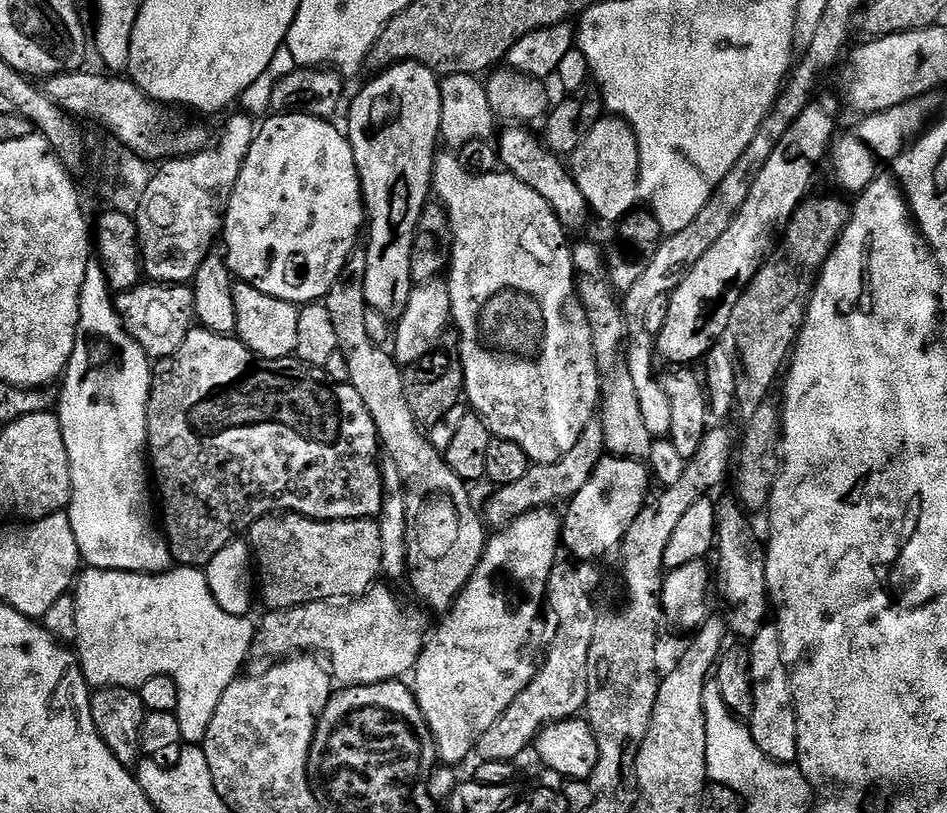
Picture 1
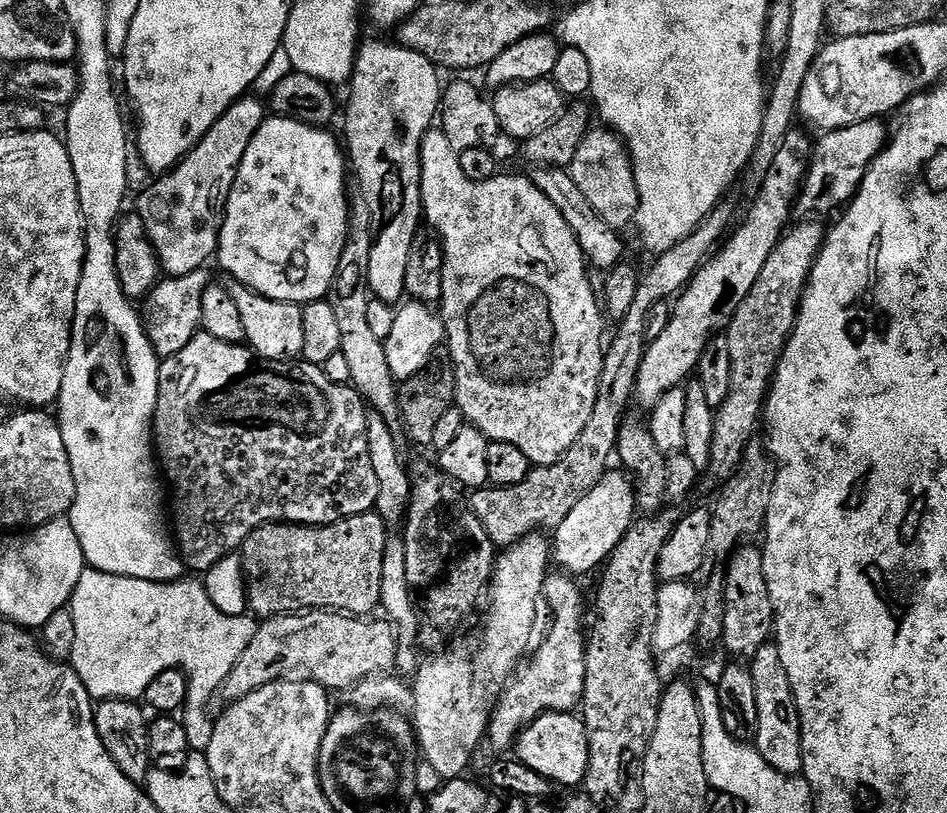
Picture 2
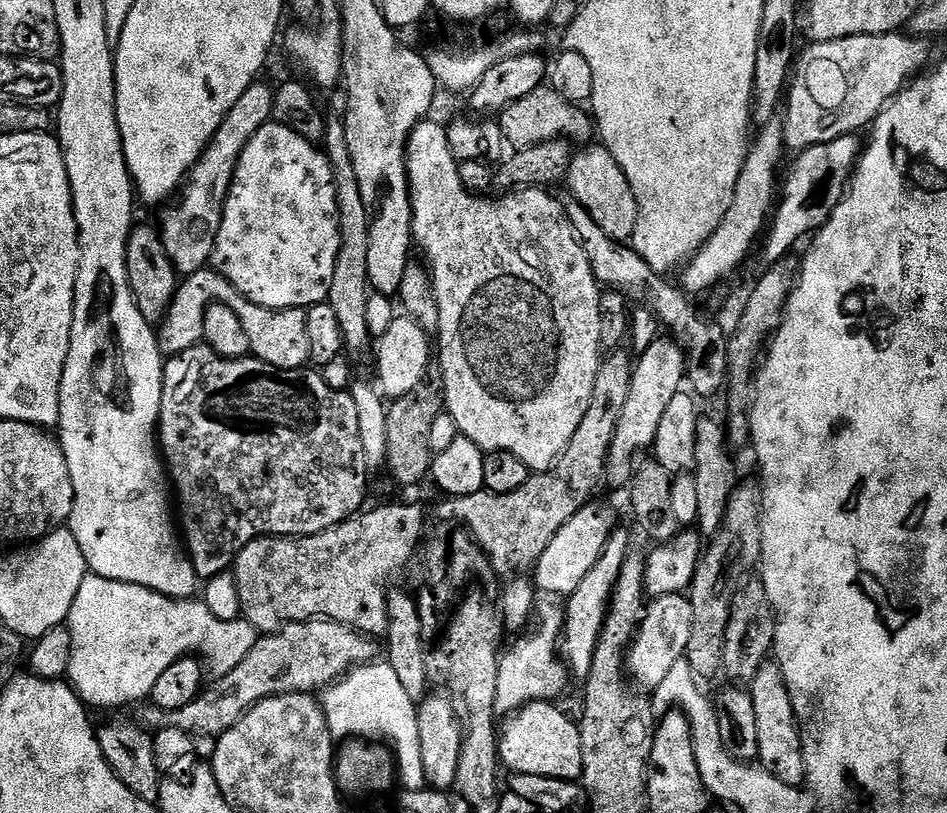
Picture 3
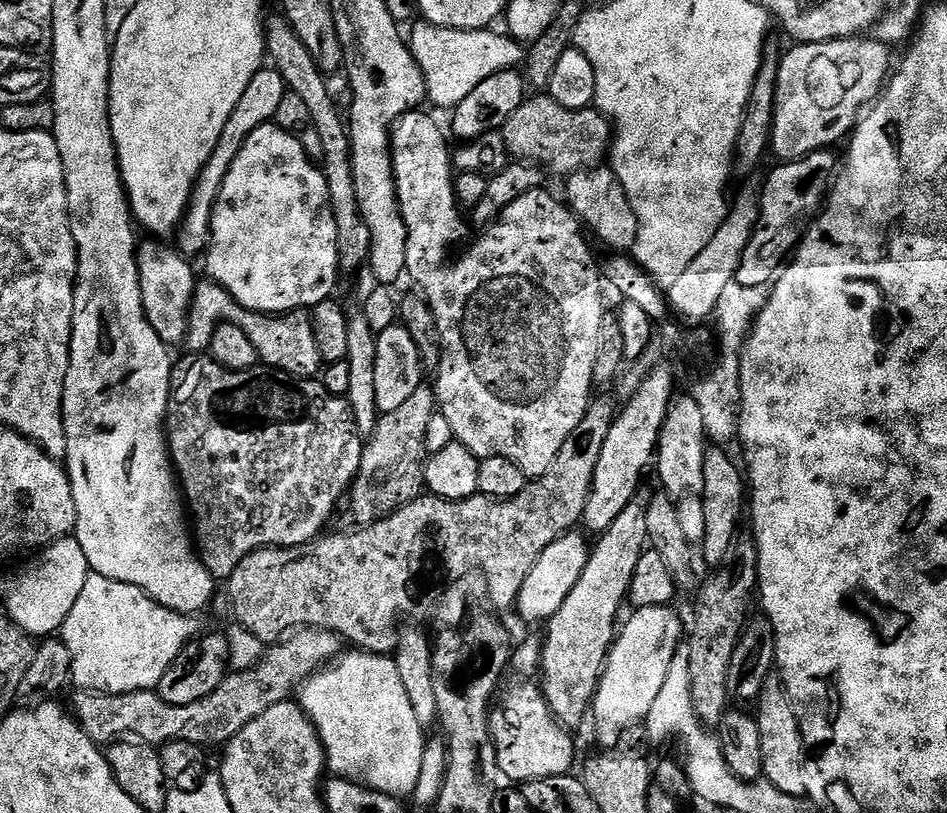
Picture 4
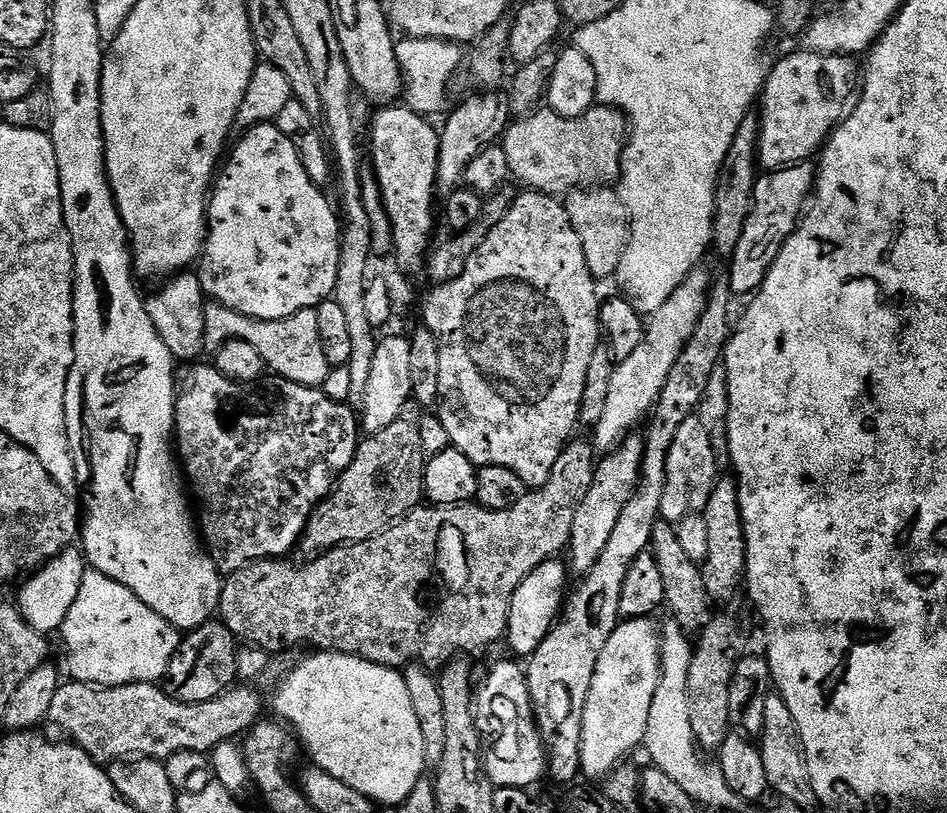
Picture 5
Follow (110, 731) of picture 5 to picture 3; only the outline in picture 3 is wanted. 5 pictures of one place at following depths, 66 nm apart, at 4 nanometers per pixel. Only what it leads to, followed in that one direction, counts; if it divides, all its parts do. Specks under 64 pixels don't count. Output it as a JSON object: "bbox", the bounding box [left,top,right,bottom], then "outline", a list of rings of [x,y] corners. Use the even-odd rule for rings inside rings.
{"bbox":[143,618,377,738],"outline":[[[321,618],[286,624],[276,632],[261,635],[254,650],[250,650],[250,654],[246,654],[246,658],[242,658],[242,662],[238,662],[234,670],[219,677],[213,688],[205,687],[194,698],[194,702],[173,712],[148,706],[143,723],[152,730],[181,728],[183,732],[192,733],[193,737],[215,738],[230,730],[230,726],[234,726],[238,718],[242,718],[244,713],[266,698],[281,696],[287,692],[312,694],[327,688],[329,684],[335,684],[353,668],[373,663],[377,659],[376,644],[373,637],[365,636],[355,628],[347,628],[336,620]]]}

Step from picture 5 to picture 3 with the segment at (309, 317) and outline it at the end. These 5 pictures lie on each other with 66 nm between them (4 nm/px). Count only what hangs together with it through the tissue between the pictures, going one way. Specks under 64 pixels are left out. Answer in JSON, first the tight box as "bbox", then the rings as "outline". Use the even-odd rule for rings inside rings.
{"bbox":[158,266,311,370],"outline":[[[211,266],[179,281],[176,296],[168,308],[168,313],[158,325],[162,333],[162,351],[165,357],[180,356],[203,341],[206,310],[212,304],[225,304],[230,306],[230,310],[234,310],[234,314],[238,314],[238,322],[246,326],[246,335],[250,337],[251,355],[256,359],[270,366],[278,366],[282,370],[303,368],[311,361],[305,309],[258,306],[250,302],[250,298],[243,296],[225,276],[221,276]]]}

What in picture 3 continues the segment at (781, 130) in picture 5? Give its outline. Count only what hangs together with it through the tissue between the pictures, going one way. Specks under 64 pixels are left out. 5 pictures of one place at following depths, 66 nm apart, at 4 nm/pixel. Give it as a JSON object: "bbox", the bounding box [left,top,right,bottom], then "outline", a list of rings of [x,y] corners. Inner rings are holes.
{"bbox":[782,32,929,150],"outline":[[[900,32],[885,36],[851,36],[821,44],[809,43],[808,49],[797,55],[786,89],[786,103],[782,108],[785,145],[789,149],[803,150],[859,133],[859,128],[867,129],[876,115],[884,111],[888,101],[893,100],[929,67],[928,44],[927,39]]]}

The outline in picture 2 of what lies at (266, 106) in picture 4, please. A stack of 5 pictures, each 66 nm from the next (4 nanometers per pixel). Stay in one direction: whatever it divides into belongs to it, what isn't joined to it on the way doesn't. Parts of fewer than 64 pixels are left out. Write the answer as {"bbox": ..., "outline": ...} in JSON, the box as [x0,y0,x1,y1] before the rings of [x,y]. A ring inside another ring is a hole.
{"bbox":[135,94,266,278],"outline":[[[245,94],[236,100],[226,114],[222,114],[219,122],[213,126],[203,138],[177,162],[176,167],[163,173],[137,202],[135,211],[146,226],[146,234],[156,251],[161,273],[171,278],[199,272],[204,263],[215,257],[216,247],[220,245],[220,231],[224,225],[224,211],[230,198],[230,190],[234,186],[234,178],[238,174],[238,166],[242,166],[242,154],[246,154],[246,146],[250,146],[250,138],[258,134],[258,126],[266,119],[266,104],[263,99],[252,94]]]}

